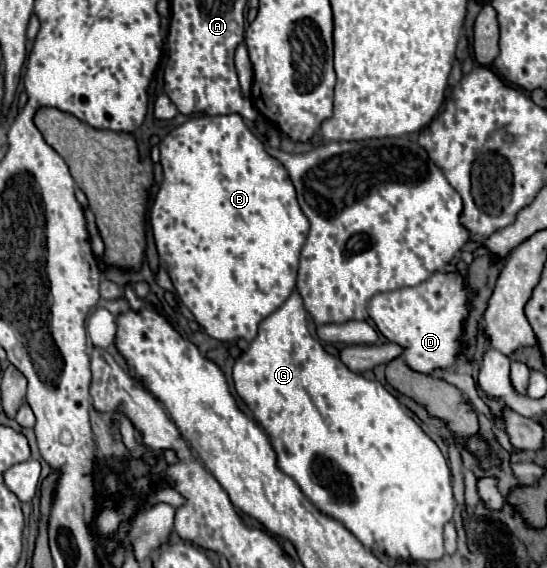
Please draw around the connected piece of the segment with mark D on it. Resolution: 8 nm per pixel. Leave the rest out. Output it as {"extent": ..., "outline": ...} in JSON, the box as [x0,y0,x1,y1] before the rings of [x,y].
{"extent":[368,271,472,375],"outline":[[[436,271],[418,287],[402,287],[398,291],[378,293],[370,299],[368,317],[376,331],[388,341],[402,347],[402,359],[412,371],[430,375],[434,369],[458,369],[468,365],[464,357],[466,343],[462,341],[464,321],[468,317],[468,303],[472,291],[458,271]]]}

